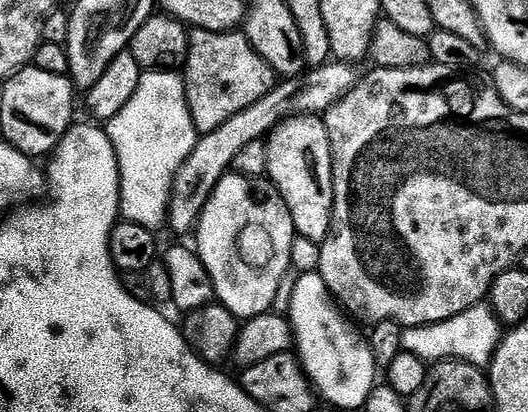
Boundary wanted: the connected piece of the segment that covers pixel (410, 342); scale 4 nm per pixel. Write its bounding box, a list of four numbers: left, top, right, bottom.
[403,304,502,367]

